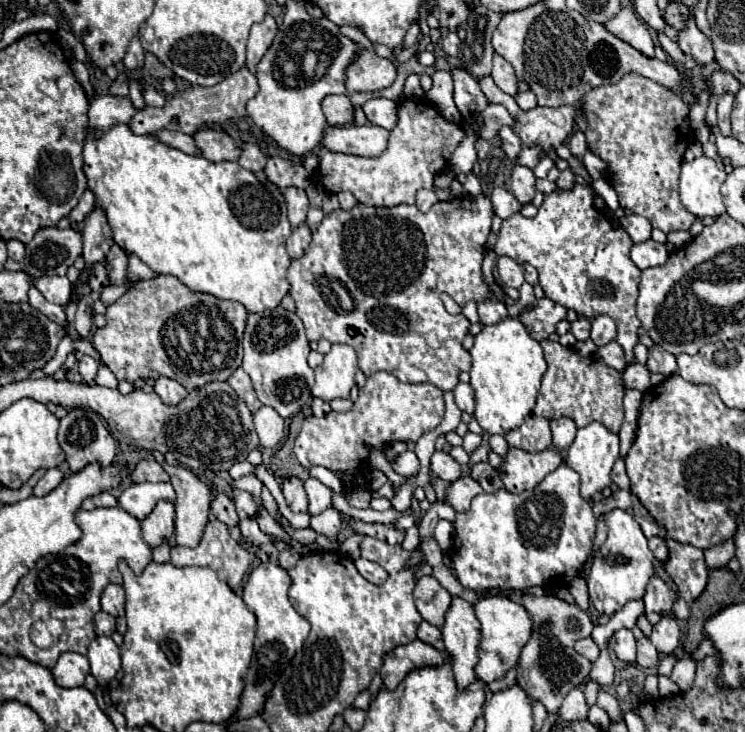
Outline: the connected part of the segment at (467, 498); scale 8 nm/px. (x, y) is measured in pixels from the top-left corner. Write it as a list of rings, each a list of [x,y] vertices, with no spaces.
[[[461,477],[445,489],[445,503],[461,513],[469,509],[471,499],[479,493],[483,493],[483,489],[479,489],[477,481],[471,481],[471,477]]]

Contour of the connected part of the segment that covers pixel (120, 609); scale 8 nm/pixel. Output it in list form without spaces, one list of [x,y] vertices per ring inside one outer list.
[[[107,585],[101,593],[101,609],[113,617],[125,615],[125,593],[121,585]]]

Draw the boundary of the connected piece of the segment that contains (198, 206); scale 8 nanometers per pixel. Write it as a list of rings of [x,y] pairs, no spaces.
[[[127,123],[107,131],[87,129],[83,139],[83,173],[95,195],[95,207],[105,211],[113,241],[137,255],[155,273],[173,275],[191,291],[211,293],[245,305],[249,313],[275,309],[289,293],[285,277],[291,263],[285,241],[291,235],[283,193],[271,181],[261,183],[239,163],[213,163],[201,155],[187,155],[157,141],[153,135],[135,135]]]

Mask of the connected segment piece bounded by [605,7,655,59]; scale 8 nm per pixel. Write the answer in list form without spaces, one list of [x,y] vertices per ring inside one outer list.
[[[623,7],[619,11],[619,17],[615,21],[607,21],[607,31],[611,31],[615,37],[623,39],[637,51],[641,51],[645,57],[653,59],[655,57],[655,43],[651,39],[651,33],[647,25],[635,15],[633,7]]]

